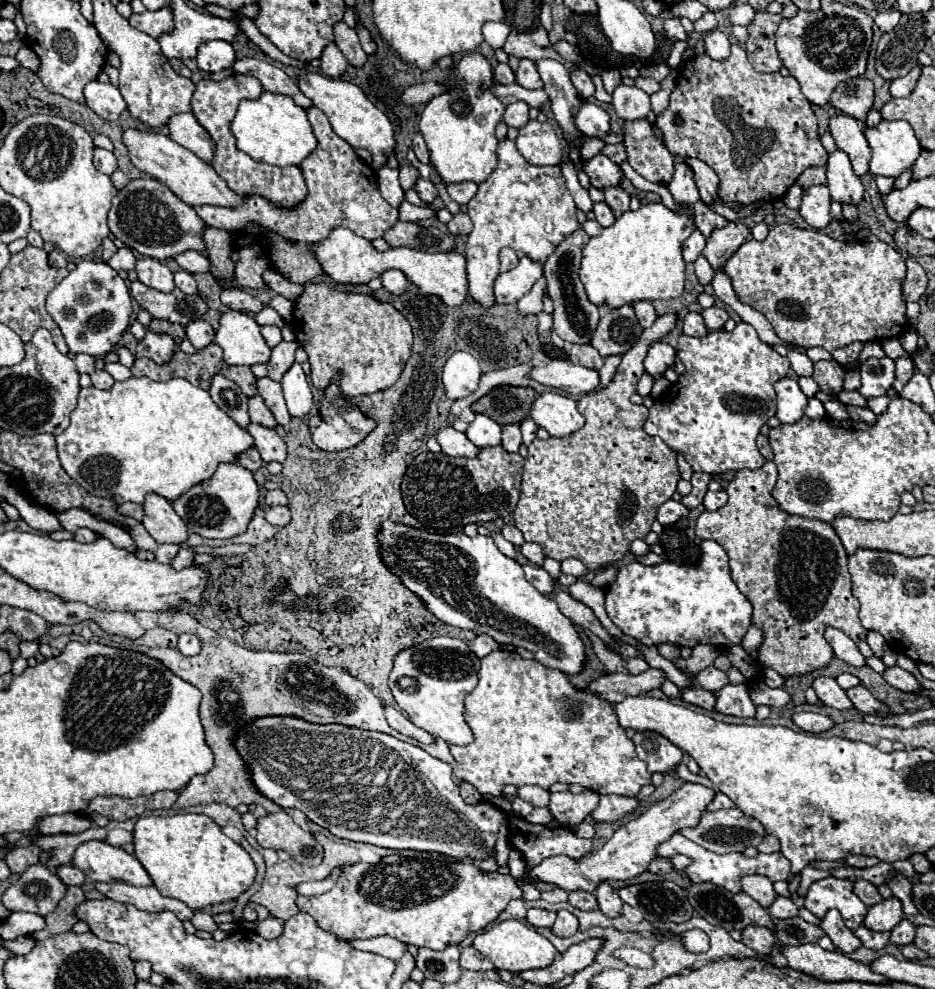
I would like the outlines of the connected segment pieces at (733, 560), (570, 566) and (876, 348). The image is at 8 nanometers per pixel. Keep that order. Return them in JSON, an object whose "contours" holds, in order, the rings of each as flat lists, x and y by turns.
{"contours":[[[766,462,766,464,764,464,762,468,758,468,758,470,738,470,738,472,734,474,734,478,728,482,728,502,726,502,726,506,722,506,722,508,716,510,716,512,702,512,702,514,698,516,698,520,696,520,696,536,702,538,702,540,714,540,714,542,718,542,718,544,726,550,726,554,728,554,728,558,730,558,732,578,734,578,736,586,740,588,740,592,742,592,742,594,752,602,752,606,754,606,752,624,756,624,758,628,764,630,764,642,762,642,762,646,760,646,758,662,760,662,762,666,766,666,766,668,774,668,774,670,776,670,778,674,782,674,782,676,796,676,796,674,804,674,804,672,812,672,812,670,816,670,816,668,822,668,822,666,826,666,826,664,830,662,830,658,832,658,832,648,830,648,830,644,828,644,826,638,824,638,824,630,826,630,828,626,846,632,846,634,848,634,850,638,854,638,854,640,858,640,860,634,866,634,866,628,860,624,860,618,858,618,858,608,856,608,856,606,860,606,860,604,858,604,858,600,856,600,856,598,852,596,852,592,850,592,852,582,850,582,850,574,848,574,848,566,846,566,848,554,846,554,846,550,844,550,838,534,834,532,832,524,822,522,822,520,806,520,806,518,802,518,802,516,790,516,790,514,782,512,782,508,778,508,778,504,774,504,774,498,772,498,772,488,774,488,774,484,776,484,776,464,774,464,774,462]],[[568,558,561,562,561,570,562,573,573,575,576,578,583,577,588,571,580,560,574,560,574,558]],[[870,342,870,344,864,344,864,348,862,348,862,352,860,352,860,364,862,362,866,362,868,358,882,358,884,356,884,352,882,352,882,348,880,348,880,344,878,342]]]}

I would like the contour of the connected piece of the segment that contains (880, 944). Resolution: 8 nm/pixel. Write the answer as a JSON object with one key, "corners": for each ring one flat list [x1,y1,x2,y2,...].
{"corners":[[864,924,854,930,854,936,860,938,862,946,870,950,882,950,890,940,890,932,874,932,874,930,868,930]]}

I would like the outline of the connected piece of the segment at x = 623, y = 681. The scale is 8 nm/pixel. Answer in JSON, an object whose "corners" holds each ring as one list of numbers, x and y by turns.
{"corners":[[650,668,644,674,630,676,630,674,602,674,598,680,592,680,588,684,588,692,596,694,598,698,618,704,626,696,638,696,646,694,648,690,658,688,664,682,664,672]]}

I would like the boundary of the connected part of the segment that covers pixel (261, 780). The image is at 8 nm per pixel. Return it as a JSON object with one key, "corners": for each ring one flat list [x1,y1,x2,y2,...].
{"corners":[[266,716,250,722,238,732,236,748,244,762,250,766,252,780,258,792,268,796,282,808,302,810,306,818,344,840,366,842,392,850,412,848,424,852,440,852,452,858,484,860,494,852,498,826,508,824,510,844,522,852,526,860,526,870,556,854,582,858,592,850,592,840,574,836,570,828,550,830,542,824,528,824,520,816,510,816,508,820,494,804,486,800,474,806,466,804,460,796,456,782,452,780,452,768,446,762,432,758,418,746,412,746,382,732,368,732,342,724,310,724,294,716]]}

